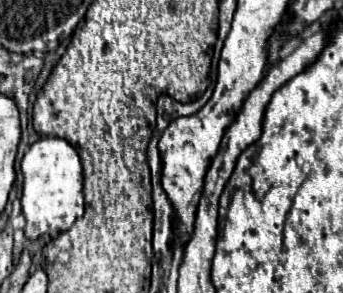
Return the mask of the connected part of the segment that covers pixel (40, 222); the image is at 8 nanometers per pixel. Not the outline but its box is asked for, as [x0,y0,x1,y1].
[22,137,84,239]

